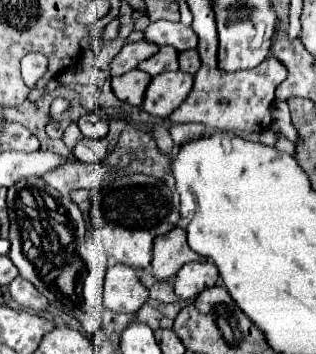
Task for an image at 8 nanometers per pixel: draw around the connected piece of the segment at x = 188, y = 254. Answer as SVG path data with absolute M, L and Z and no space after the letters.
M174 227L170 233L160 235L154 239L154 257L152 257L152 269L154 277L160 281L166 281L176 275L176 271L190 261L202 261L196 251L188 247L186 231L180 227Z

